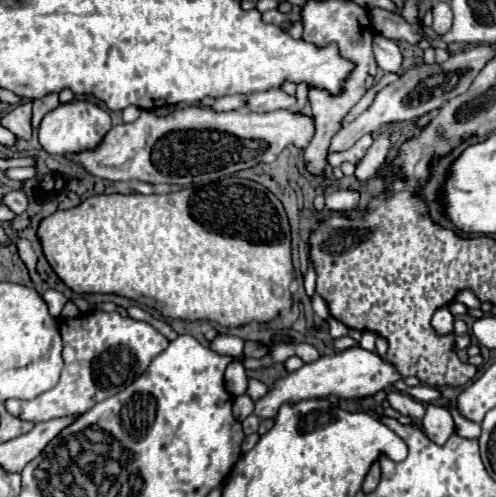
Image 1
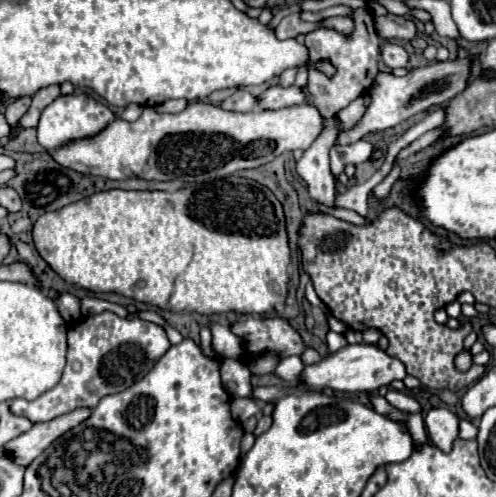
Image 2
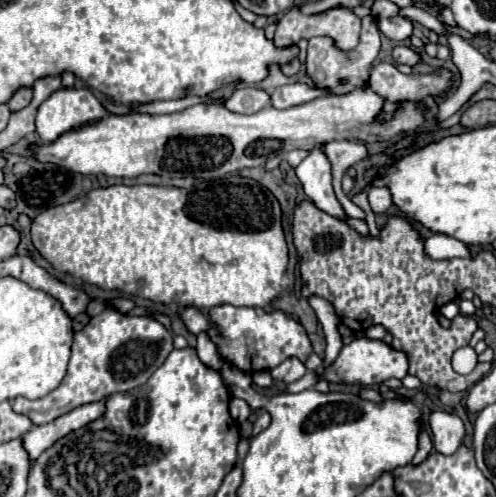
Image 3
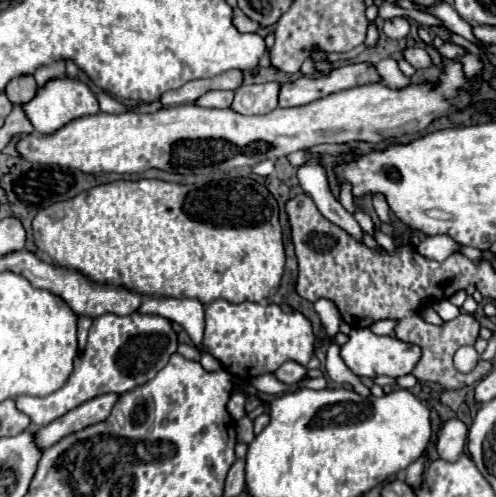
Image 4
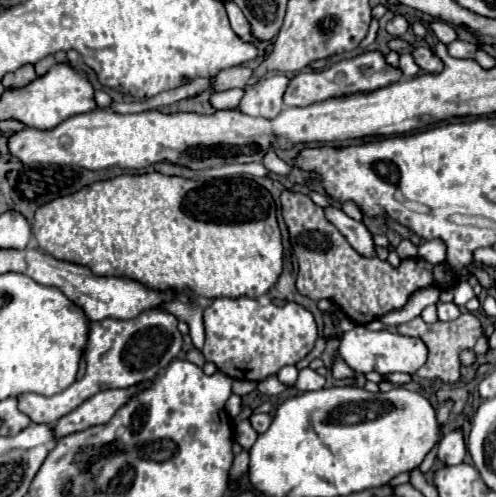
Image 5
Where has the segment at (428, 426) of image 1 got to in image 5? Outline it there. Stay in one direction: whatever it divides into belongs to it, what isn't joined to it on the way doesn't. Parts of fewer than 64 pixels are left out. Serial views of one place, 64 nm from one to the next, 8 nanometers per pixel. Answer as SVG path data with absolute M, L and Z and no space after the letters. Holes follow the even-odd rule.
M454 428L446 432L438 444L438 460L442 464L454 466L464 462L466 456L466 444L464 444L464 434L460 428Z

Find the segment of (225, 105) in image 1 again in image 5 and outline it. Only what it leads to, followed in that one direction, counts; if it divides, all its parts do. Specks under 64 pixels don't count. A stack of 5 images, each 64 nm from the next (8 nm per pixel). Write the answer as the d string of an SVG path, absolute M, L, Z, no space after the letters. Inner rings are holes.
M272 76L258 80L252 86L246 86L238 110L248 116L264 116L264 118L276 116L276 112L284 108L282 96L286 84L288 84L286 76Z

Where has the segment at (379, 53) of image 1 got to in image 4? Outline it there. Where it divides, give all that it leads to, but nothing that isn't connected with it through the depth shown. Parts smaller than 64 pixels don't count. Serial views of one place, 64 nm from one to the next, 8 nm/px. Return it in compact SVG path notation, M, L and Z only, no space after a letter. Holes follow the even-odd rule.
M406 48L404 50L404 60L408 64L412 64L414 68L428 68L428 66L432 66L430 56L428 56L428 52L424 48Z

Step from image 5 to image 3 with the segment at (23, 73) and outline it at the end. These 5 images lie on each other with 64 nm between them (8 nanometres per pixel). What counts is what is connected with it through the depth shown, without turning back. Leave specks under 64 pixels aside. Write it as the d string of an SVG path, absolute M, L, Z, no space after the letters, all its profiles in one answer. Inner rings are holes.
M22 88L22 90L16 92L16 96L8 102L8 108L10 108L10 112L18 112L18 110L26 108L26 106L30 104L30 100L32 100L32 90L30 90L30 88Z

